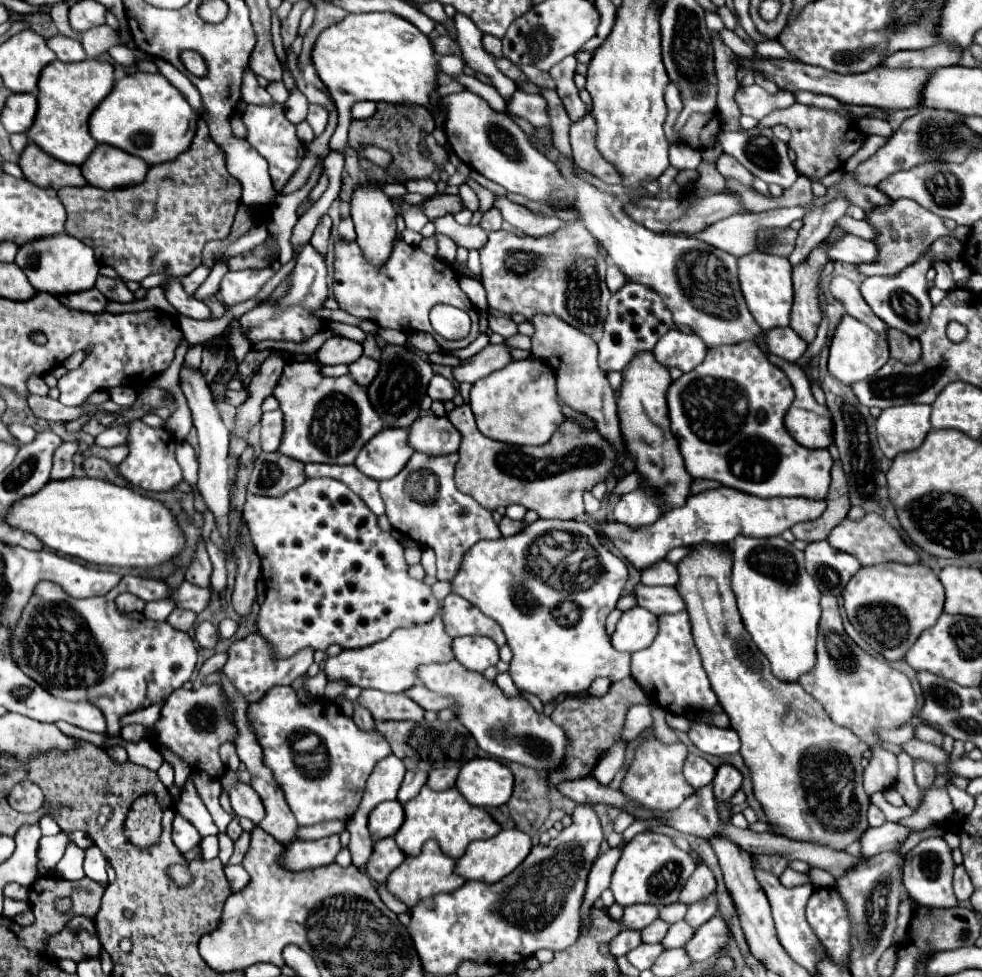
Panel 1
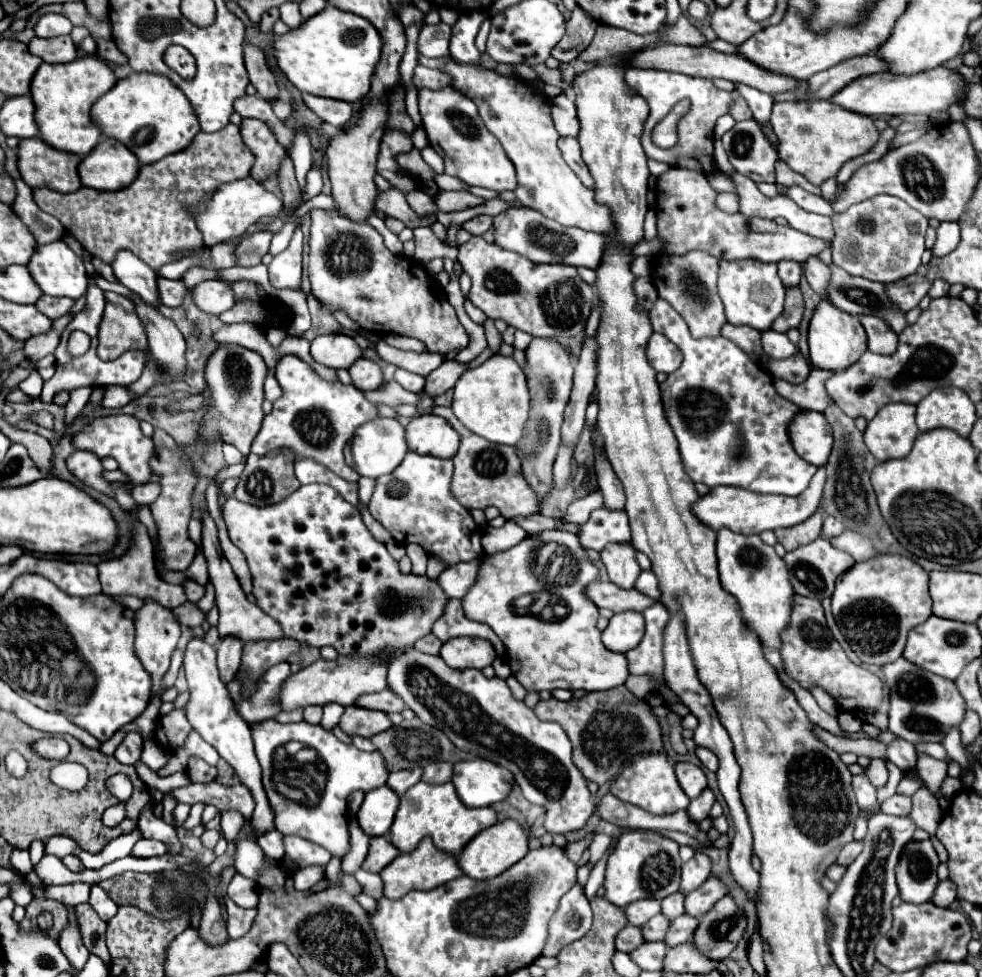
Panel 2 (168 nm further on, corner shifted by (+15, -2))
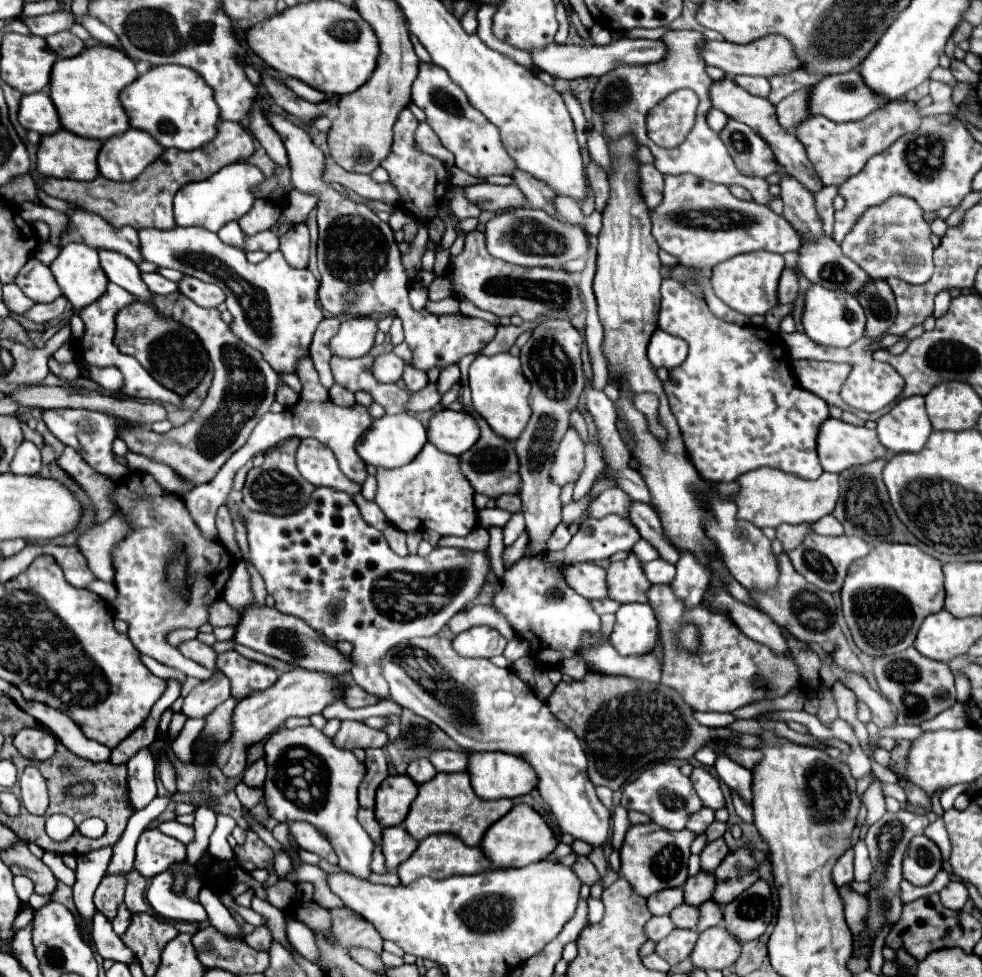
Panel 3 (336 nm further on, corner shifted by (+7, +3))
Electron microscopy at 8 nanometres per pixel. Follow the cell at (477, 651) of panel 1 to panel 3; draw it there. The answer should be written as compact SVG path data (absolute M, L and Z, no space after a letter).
M477 626L469 628L453 638L453 650L465 658L493 658L503 654L505 650L503 636L489 628L489 626Z

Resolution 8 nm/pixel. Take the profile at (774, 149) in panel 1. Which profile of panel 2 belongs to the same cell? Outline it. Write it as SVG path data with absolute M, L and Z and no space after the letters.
M749 121L735 123L723 137L723 147L729 155L729 163L741 175L747 175L755 183L775 183L777 151L769 145L769 139L761 133L759 125Z

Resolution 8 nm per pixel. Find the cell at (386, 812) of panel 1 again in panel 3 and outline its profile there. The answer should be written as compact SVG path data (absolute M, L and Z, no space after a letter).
M389 776L381 782L375 798L375 820L385 826L397 826L405 820L411 802L417 796L417 784L409 776Z

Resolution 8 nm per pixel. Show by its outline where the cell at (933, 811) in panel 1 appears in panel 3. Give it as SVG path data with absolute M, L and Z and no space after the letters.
M903 808L899 812L885 812L885 816L881 820L877 820L873 826L869 826L869 832L865 836L865 844L869 848L869 858L873 864L873 874L869 878L871 890L867 892L869 912L865 918L865 928L857 936L853 936L853 956L855 958L869 960L875 936L887 924L895 924L901 918L903 902L899 898L899 884L903 882L903 876L901 876L903 856L905 856L905 850L907 850L911 838L917 834L923 834L923 830L927 826L929 826L929 820L923 814L913 814Z

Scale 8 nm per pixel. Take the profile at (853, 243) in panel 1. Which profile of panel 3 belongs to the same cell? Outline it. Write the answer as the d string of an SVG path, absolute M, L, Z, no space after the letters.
M693 174L665 176L663 202L651 212L651 222L653 222L653 236L659 248L673 254L683 266L713 268L715 264L725 262L737 254L747 254L747 252L757 252L757 250L787 254L787 252L799 252L801 248L801 234L793 230L793 226L783 216L775 214L769 206L761 206L753 200L751 202L737 200L729 192L727 186L699 180Z

